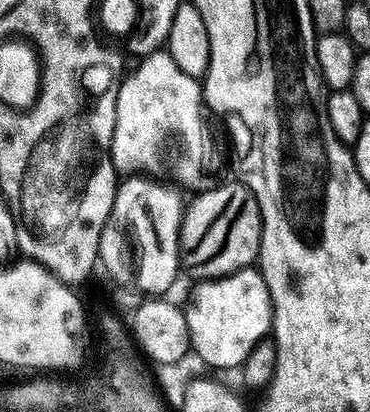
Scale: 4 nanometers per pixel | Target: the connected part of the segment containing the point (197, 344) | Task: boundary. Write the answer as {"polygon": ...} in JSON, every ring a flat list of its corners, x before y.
{"polygon":[[249,268,228,274,225,278,210,278,195,283,192,295,188,298,188,306,184,310,186,324,192,341,190,350,204,361,205,367,217,366,220,370,228,370,231,366,243,367,244,361,260,340,272,328,272,301,270,292,266,288,266,280,259,269]]}

